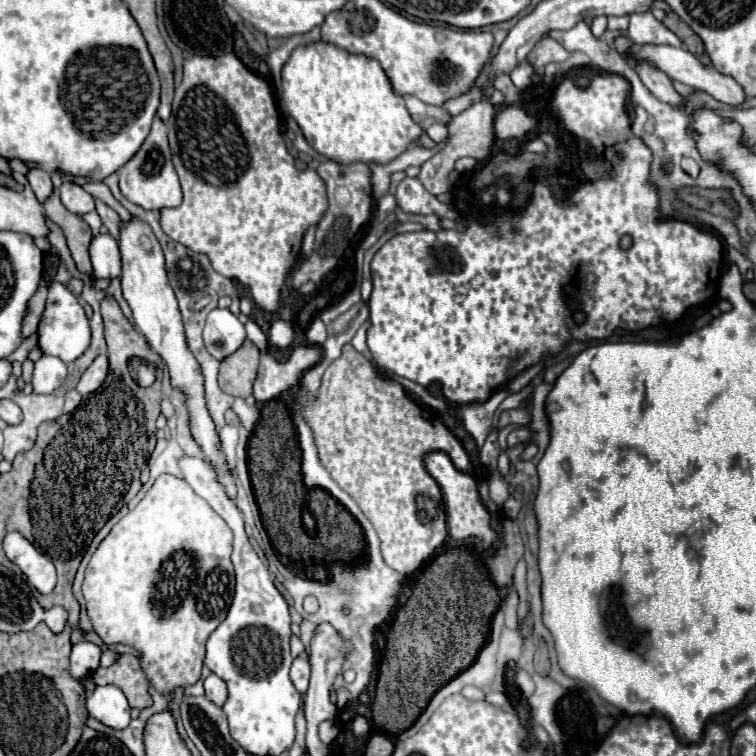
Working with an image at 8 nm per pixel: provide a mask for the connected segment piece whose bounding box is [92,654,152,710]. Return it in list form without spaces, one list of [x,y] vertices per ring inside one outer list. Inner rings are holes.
[[[118,654],[116,662],[108,668],[98,668],[92,674],[92,680],[96,686],[106,686],[106,684],[116,684],[124,696],[128,698],[128,704],[132,708],[146,708],[150,706],[150,694],[148,694],[148,680],[144,672],[140,670],[138,658],[132,654]]]

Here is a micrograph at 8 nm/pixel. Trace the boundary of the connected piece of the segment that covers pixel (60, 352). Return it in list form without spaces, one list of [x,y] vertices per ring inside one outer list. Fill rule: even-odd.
[[[52,280],[48,286],[46,310],[38,324],[38,348],[42,350],[42,354],[56,356],[62,362],[70,364],[84,354],[88,344],[90,344],[90,324],[84,314],[84,308],[80,306],[78,298],[64,284]]]

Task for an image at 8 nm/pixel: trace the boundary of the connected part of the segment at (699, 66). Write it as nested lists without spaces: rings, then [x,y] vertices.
[[[632,44],[628,50],[626,50],[626,62],[630,66],[636,66],[636,64],[650,64],[652,68],[664,72],[668,78],[672,80],[678,80],[682,84],[688,84],[696,90],[704,90],[708,92],[710,96],[714,96],[716,100],[720,102],[726,102],[726,104],[740,104],[746,96],[742,92],[742,88],[730,78],[730,76],[724,76],[720,74],[718,70],[714,70],[712,66],[706,66],[702,64],[696,56],[692,56],[688,50],[684,48],[674,48],[674,46],[666,46],[666,44]]]

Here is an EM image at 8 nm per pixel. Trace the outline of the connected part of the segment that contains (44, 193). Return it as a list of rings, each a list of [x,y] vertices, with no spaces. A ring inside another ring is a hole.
[[[34,168],[34,170],[28,172],[26,178],[28,178],[28,182],[30,182],[30,186],[32,186],[40,204],[44,204],[54,194],[54,186],[52,186],[52,180],[50,180],[48,172]]]

